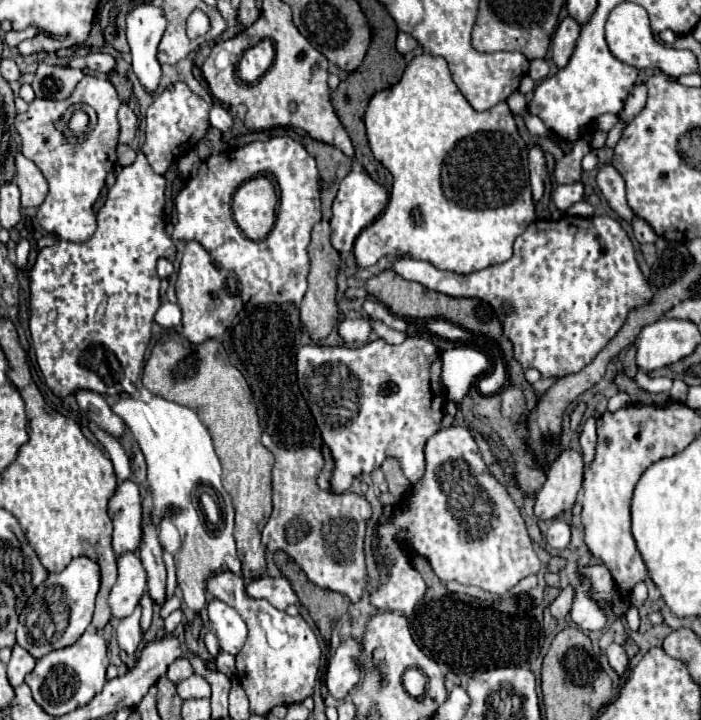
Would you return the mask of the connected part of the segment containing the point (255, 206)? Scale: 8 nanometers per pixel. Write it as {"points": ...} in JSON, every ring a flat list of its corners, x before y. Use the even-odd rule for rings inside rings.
{"points":[[261,175,257,179,249,179,239,187,239,193,233,197,231,203,231,211,233,211,233,219,237,223,237,227,241,229,241,233,245,237,249,237,251,241,259,241,265,239,275,223,275,205,277,205,277,193,273,187,273,181,267,175]]}

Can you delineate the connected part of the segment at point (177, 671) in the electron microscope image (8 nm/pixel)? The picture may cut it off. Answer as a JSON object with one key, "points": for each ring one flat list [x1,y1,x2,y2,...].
{"points":[[183,657,177,659,177,661,173,661,173,663,169,665,167,675,169,675,169,679,171,679,173,683,179,683,179,681,183,681,183,679,187,679,187,677,193,675,191,663,189,663,187,659,183,659]]}

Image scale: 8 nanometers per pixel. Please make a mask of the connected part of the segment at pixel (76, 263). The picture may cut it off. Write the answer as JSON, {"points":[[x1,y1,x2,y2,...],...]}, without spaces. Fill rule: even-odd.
{"points":[[139,153,133,165,121,169,117,183,109,189,107,201,97,215,97,231,91,239,83,243,57,241,39,251,33,269,27,273,31,281,29,331,37,363,55,395,65,397,79,389,91,389,101,395,135,395,135,383,141,375,151,339,153,315,161,305,155,265,159,257,175,259,175,245,165,233,163,203,165,179,153,173,145,155]]}

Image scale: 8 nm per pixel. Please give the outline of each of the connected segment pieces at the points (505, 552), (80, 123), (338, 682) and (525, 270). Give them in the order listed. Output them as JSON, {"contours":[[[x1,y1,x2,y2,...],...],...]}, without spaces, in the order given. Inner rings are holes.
{"contours":[[[451,425,431,435,425,445,425,459,427,471,417,489,403,499,395,517,379,527,379,551,391,559,391,577,389,583,371,595,371,605,407,615,423,597,425,581,411,567,409,551,427,557,443,583,453,579,463,585,477,585,495,595,505,595,523,577,535,575,539,571,539,559,519,507,507,487,483,463,471,431],[399,539,405,539,407,547]],[[81,109,73,111,71,119,67,121,67,131,73,133,75,137,81,137,87,131,87,127,89,127,89,115,85,111,81,111]],[[353,639,341,643,335,655,329,659,325,673,325,687,333,699,345,699,347,693,353,689,353,685,357,685,361,677,359,659,361,659,361,643]],[[563,215,559,221,535,221,515,239,515,253,509,261,469,275,441,271,409,257,391,259,387,269,449,297,487,301,501,319,503,335,513,343,513,357,523,369,537,369,541,379,581,371,617,335,627,315,653,299,635,259,635,247,613,217]]]}

